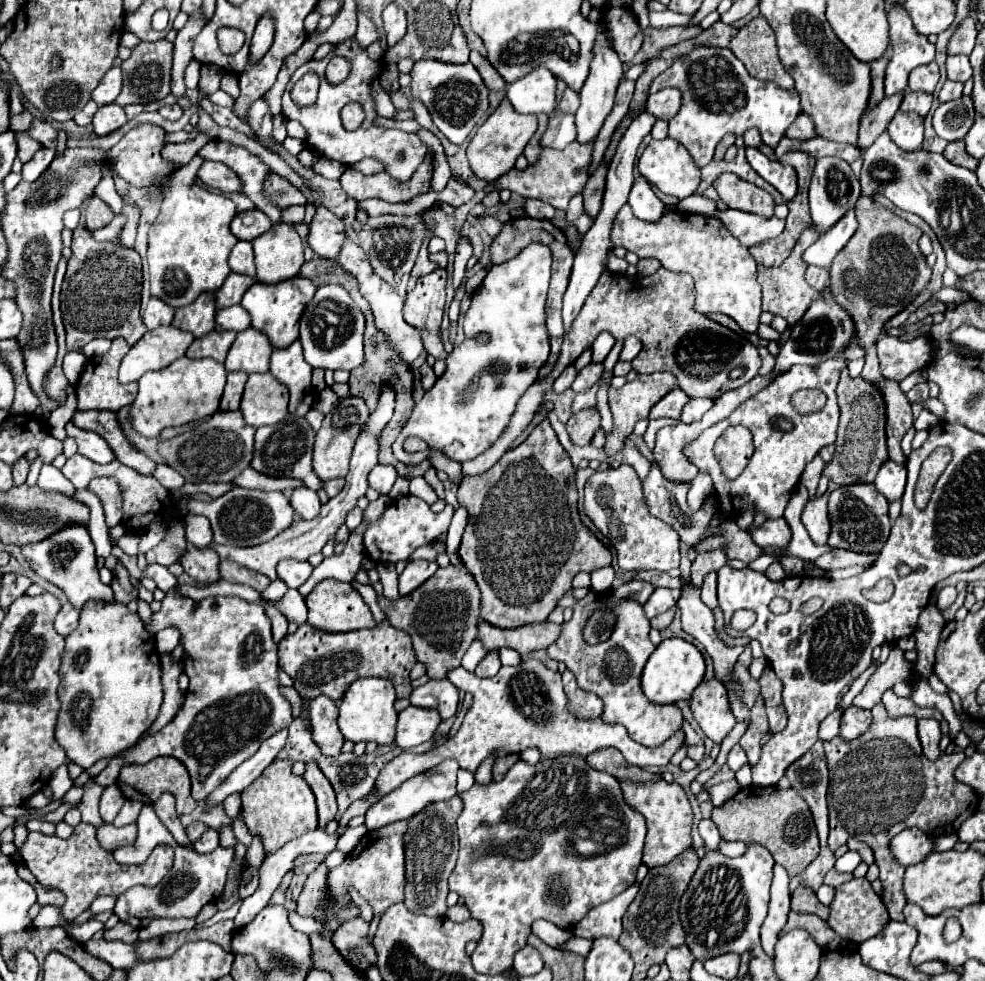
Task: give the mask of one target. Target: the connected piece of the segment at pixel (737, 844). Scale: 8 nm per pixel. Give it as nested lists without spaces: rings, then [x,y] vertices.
[[[721,839],[719,851],[723,855],[729,855],[729,857],[739,857],[745,851],[745,843],[741,843],[741,841],[723,841]]]

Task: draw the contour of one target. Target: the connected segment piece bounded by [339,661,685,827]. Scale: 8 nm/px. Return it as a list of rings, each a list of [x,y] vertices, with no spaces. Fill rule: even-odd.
[[[525,661],[525,665],[517,667],[501,667],[499,673],[491,679],[481,679],[463,667],[457,667],[449,673],[449,681],[459,689],[473,695],[473,703],[465,713],[463,725],[453,739],[443,741],[435,749],[427,753],[401,753],[391,763],[385,765],[381,775],[375,781],[377,795],[371,801],[357,801],[353,803],[343,817],[339,819],[339,827],[345,827],[351,817],[363,815],[375,801],[379,801],[385,793],[393,791],[397,785],[407,781],[409,777],[423,773],[445,759],[455,759],[461,769],[475,771],[481,761],[495,749],[503,753],[521,753],[527,747],[539,747],[543,757],[551,755],[581,755],[587,757],[591,751],[599,747],[615,747],[623,753],[623,757],[637,767],[647,765],[667,765],[675,751],[685,743],[685,731],[675,731],[665,743],[657,747],[645,747],[633,741],[623,725],[605,725],[599,719],[595,721],[581,721],[567,713],[565,709],[565,693],[561,685],[561,673],[549,671],[541,661]],[[573,741],[573,743],[571,743]]]

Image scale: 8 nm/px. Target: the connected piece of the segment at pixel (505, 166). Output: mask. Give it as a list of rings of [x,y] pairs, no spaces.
[[[503,99],[501,105],[477,129],[477,133],[471,137],[467,145],[467,159],[469,159],[473,173],[485,181],[495,181],[497,177],[505,175],[509,169],[513,169],[515,159],[523,153],[527,141],[533,137],[535,131],[537,131],[537,117],[515,113],[509,99]]]

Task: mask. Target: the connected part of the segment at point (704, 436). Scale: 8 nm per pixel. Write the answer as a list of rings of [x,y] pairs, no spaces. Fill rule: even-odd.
[[[843,345],[841,351],[817,365],[793,365],[793,369],[777,375],[771,385],[761,389],[757,395],[741,403],[727,419],[711,425],[697,437],[687,449],[687,457],[703,471],[707,471],[713,479],[715,497],[719,501],[719,511],[725,517],[737,517],[743,511],[753,509],[755,513],[763,513],[767,519],[781,519],[783,511],[791,499],[793,487],[799,483],[799,477],[805,469],[805,465],[817,455],[817,451],[823,445],[835,443],[835,433],[839,425],[839,405],[837,405],[837,383],[839,373],[843,367],[847,367],[847,353],[849,345]],[[799,389],[821,389],[827,395],[827,405],[813,415],[799,415],[791,407],[791,395]],[[731,425],[743,425],[753,433],[755,439],[755,453],[749,465],[745,467],[745,473],[741,473],[737,479],[729,481],[721,475],[719,463],[713,455],[713,445],[717,437]]]

